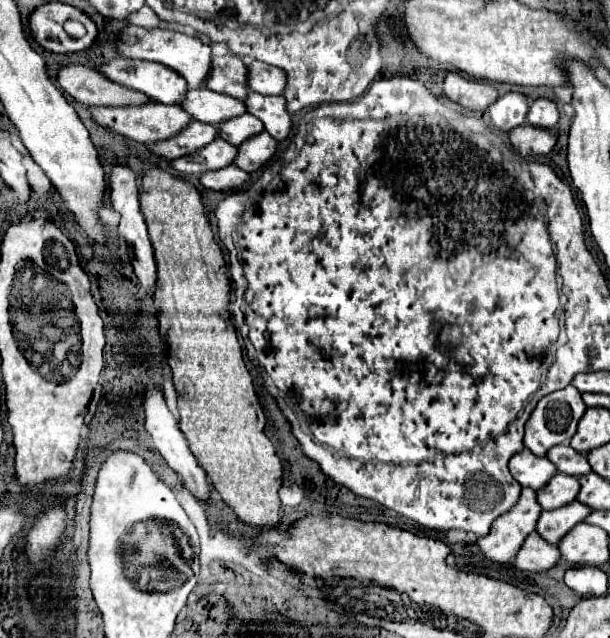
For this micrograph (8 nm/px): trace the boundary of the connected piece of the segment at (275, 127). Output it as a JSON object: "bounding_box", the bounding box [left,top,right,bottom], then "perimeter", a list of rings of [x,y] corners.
{"bounding_box":[244,93,292,141],"perimeter":[[[250,93],[244,103],[246,103],[248,111],[264,123],[264,129],[276,141],[288,139],[288,135],[292,131],[292,117],[286,109],[284,97],[266,97],[266,95]]]}

